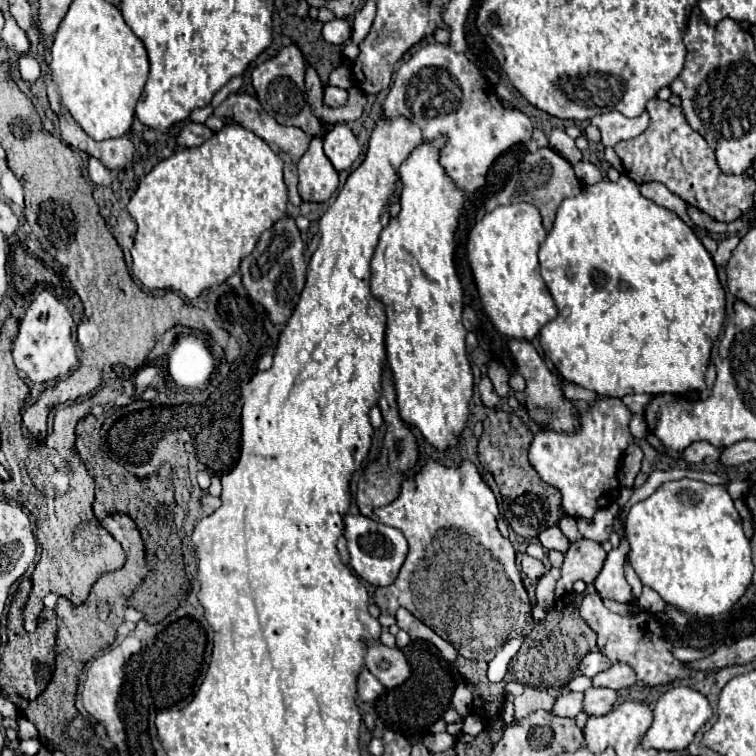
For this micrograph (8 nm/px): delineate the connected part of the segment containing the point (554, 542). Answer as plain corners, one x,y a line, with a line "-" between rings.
548,527
544,529
540,535
538,535
540,543
550,551
550,549
556,549
556,551
562,551
566,553
568,551
568,545
570,541
566,539
566,535
560,531
560,527

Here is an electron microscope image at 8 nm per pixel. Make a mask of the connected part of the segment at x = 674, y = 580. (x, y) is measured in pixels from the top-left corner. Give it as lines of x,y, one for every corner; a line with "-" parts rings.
680,479
662,483
648,499
630,507
626,519
626,535
630,541
628,559
640,581
654,589
668,605
696,617
712,617
726,613
752,583
752,549
742,531
742,519
726,485
708,485
696,479

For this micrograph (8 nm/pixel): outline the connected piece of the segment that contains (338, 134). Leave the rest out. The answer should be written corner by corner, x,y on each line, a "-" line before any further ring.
336,123
330,129
330,133
322,137
322,141
324,141
324,153
336,171
344,171
352,167
352,163
360,155
360,145
354,133
350,131
350,127
344,123

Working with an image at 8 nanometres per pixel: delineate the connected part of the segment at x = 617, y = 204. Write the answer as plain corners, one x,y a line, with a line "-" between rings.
620,175
620,179
616,183
604,179
602,183
586,185
580,191
580,195
564,199
564,203
558,207
552,231
548,233
546,241
540,245
540,267
542,267
542,277
550,289
550,295
556,301
558,319
552,323
546,323
540,329
538,338
544,355
552,363
556,361
554,365
568,381
572,381
580,387
586,387
590,391
596,391
598,395
618,397
618,399
632,395
632,393
682,395
686,391
706,389
704,373
706,373
706,367
710,361
712,343
718,339
722,325
724,325
724,289
718,281
716,265
714,265
710,253
700,243
700,239
694,235
694,231
674,211
656,205
652,199
642,197
638,185
632,179
628,179
626,175

